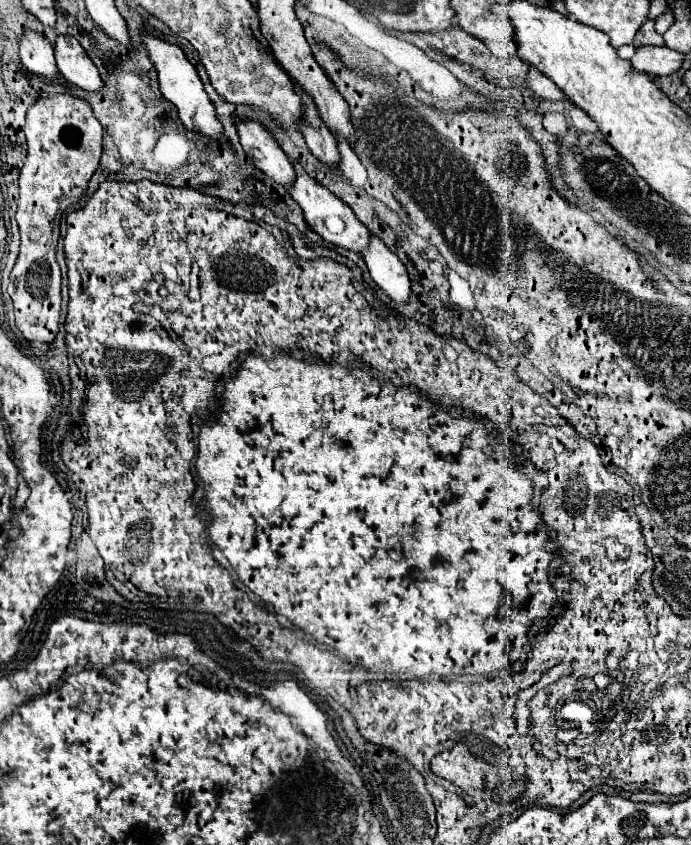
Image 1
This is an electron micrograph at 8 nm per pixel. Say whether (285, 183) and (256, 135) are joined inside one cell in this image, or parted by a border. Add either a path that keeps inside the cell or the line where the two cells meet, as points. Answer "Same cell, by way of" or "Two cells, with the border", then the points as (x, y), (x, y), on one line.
Same cell, by way of (272, 159)

